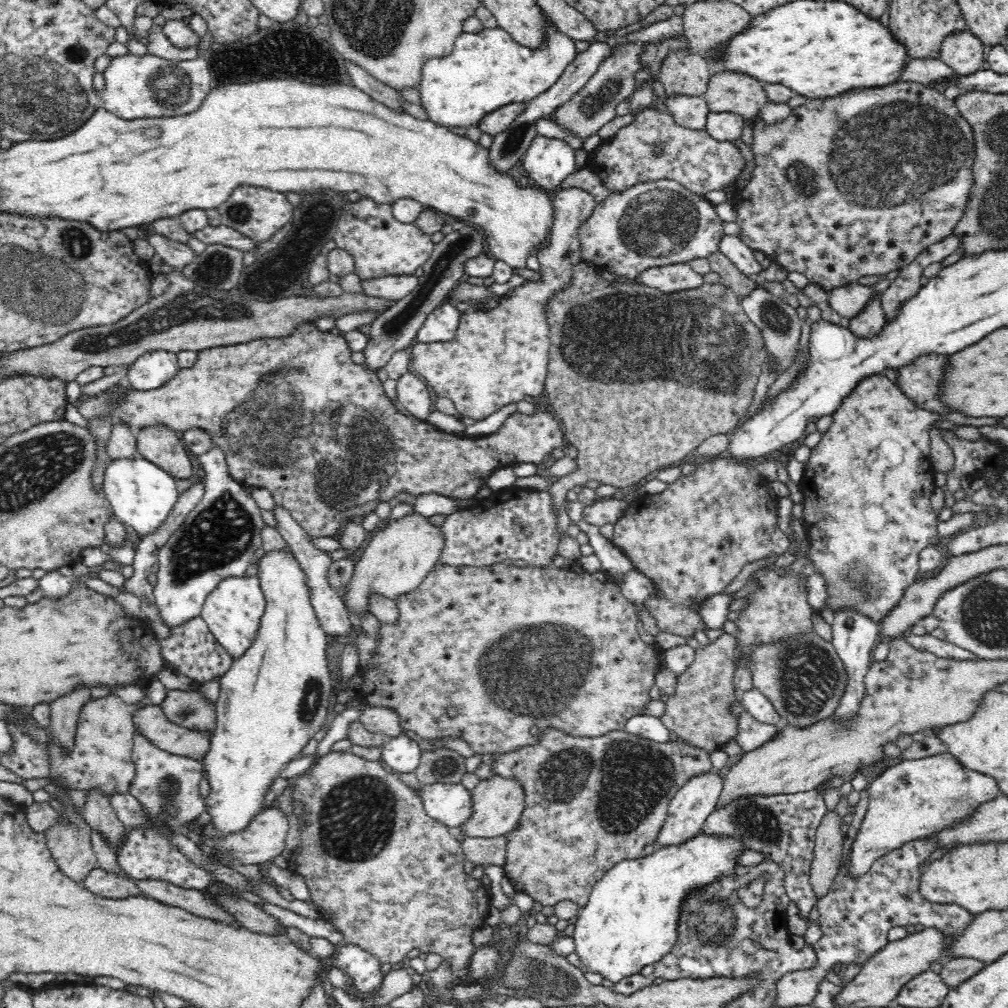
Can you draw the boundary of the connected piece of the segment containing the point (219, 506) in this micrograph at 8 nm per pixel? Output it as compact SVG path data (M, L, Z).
M213 447L208 454L202 454L198 460L204 470L204 498L198 501L192 512L187 514L180 528L157 551L158 582L153 587L153 595L159 616L172 628L198 617L206 597L218 586L219 582L226 577L243 577L250 566L257 564L262 557L262 535L266 524L262 519L260 507L247 494L243 486L231 478L222 450Z

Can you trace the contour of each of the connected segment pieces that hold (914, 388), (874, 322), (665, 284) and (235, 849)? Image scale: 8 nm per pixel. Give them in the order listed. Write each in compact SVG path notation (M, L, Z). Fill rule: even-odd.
M928 352L914 362L896 368L894 384L912 401L914 406L948 421L949 413L958 412L943 403L941 392L945 372L951 367L949 355Z
M874 297L866 305L866 308L861 313L858 313L858 316L849 320L848 329L858 339L869 339L876 336L885 327L886 323L881 297Z
M688 263L652 267L639 274L640 282L654 287L664 294L698 288L702 275L694 272Z
M278 807L262 811L240 832L216 841L211 848L229 850L239 864L272 863L286 848L286 836L290 821L286 812Z

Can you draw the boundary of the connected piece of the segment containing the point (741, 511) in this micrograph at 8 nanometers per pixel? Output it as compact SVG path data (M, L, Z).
M728 456L701 460L688 476L682 476L664 492L636 498L624 516L613 526L610 539L635 566L657 586L657 595L643 605L655 618L658 628L670 634L692 637L695 630L707 630L696 611L696 602L721 593L744 565L766 558L769 553L784 554L789 541L778 527L778 500L769 492L770 482L752 465L737 463Z

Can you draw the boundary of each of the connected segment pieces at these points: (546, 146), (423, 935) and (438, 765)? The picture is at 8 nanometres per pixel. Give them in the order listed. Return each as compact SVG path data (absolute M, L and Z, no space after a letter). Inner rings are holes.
M536 135L526 149L522 157L522 164L528 172L528 176L534 180L535 184L542 189L558 189L562 181L574 173L574 151L566 142L556 138L546 138Z
M330 751L320 757L315 766L307 771L308 773L301 775L296 782L292 793L293 799L303 800L305 804L305 825L301 828L301 846L292 853L292 856L294 857L294 870L306 881L314 904L320 906L326 914L340 914L340 918L344 918L344 924L348 926L340 930L340 933L344 934L345 944L362 947L362 950L378 958L380 963L398 964L408 958L407 955L414 948L418 948L427 955L429 952L435 952L450 963L456 984L466 985L469 963L475 954L471 940L472 934L484 924L484 919L491 907L491 897L489 889L485 888L481 881L475 880L472 875L466 876L463 863L464 853L460 840L455 838L452 829L430 818L424 811L418 790L402 783L398 775L380 765L380 760L368 761L349 751Z
M450 749L423 751L415 776L421 784L460 783L466 771L466 759Z

